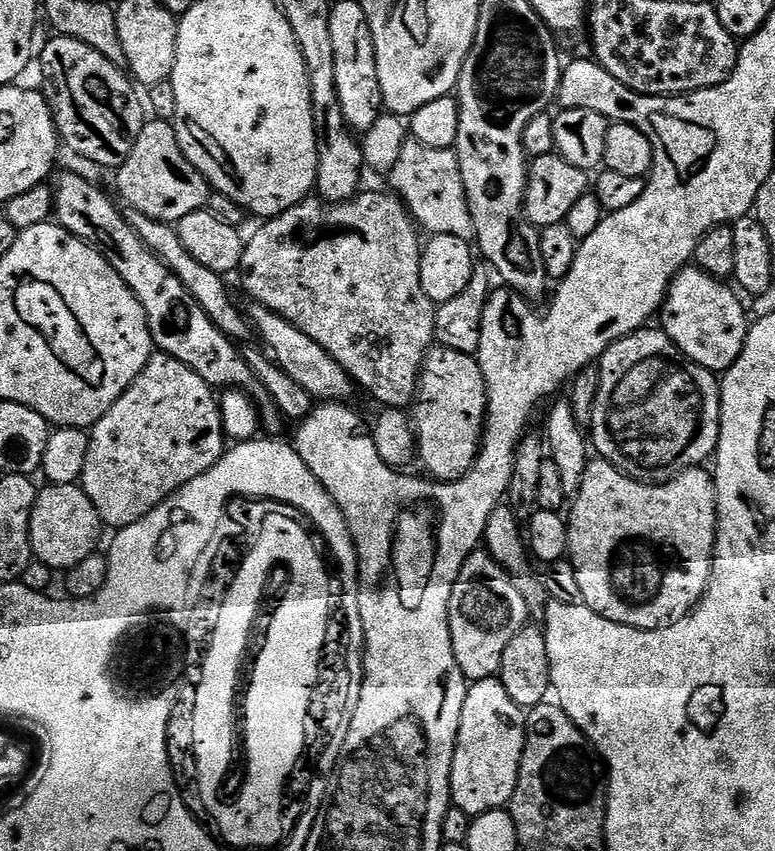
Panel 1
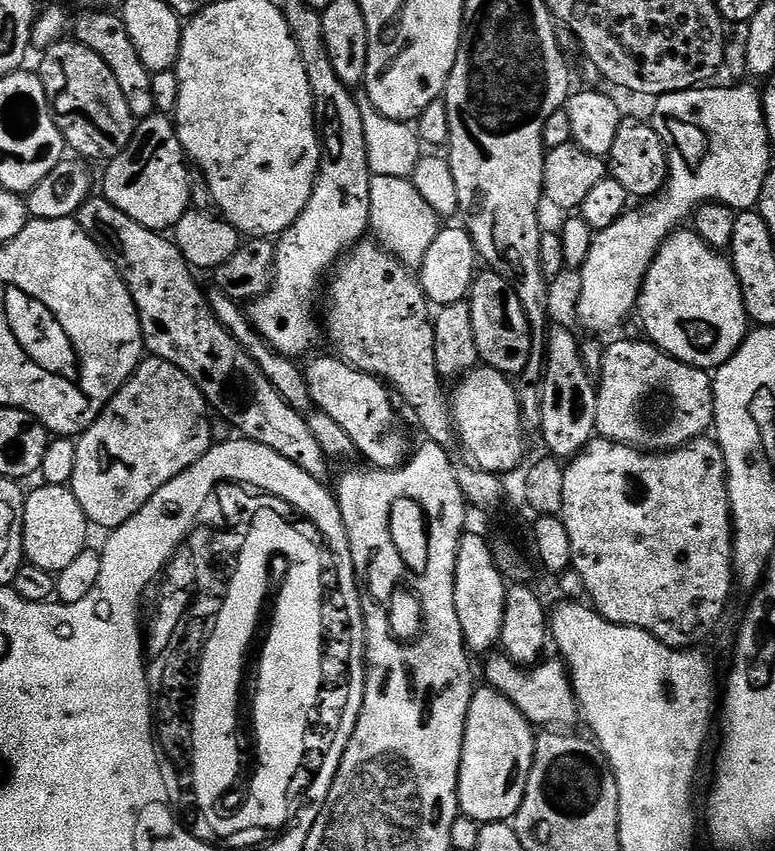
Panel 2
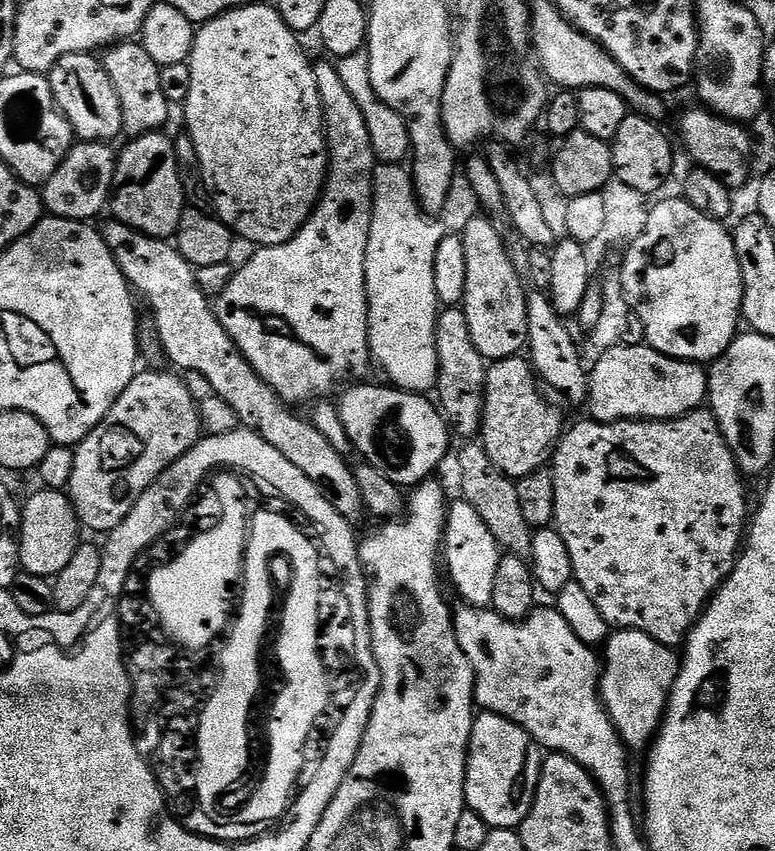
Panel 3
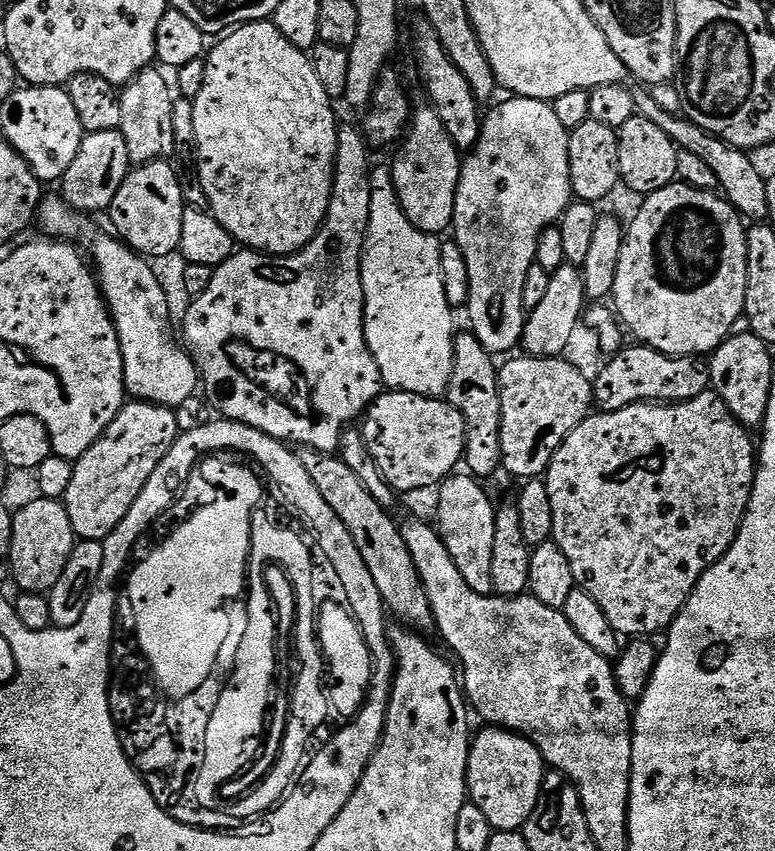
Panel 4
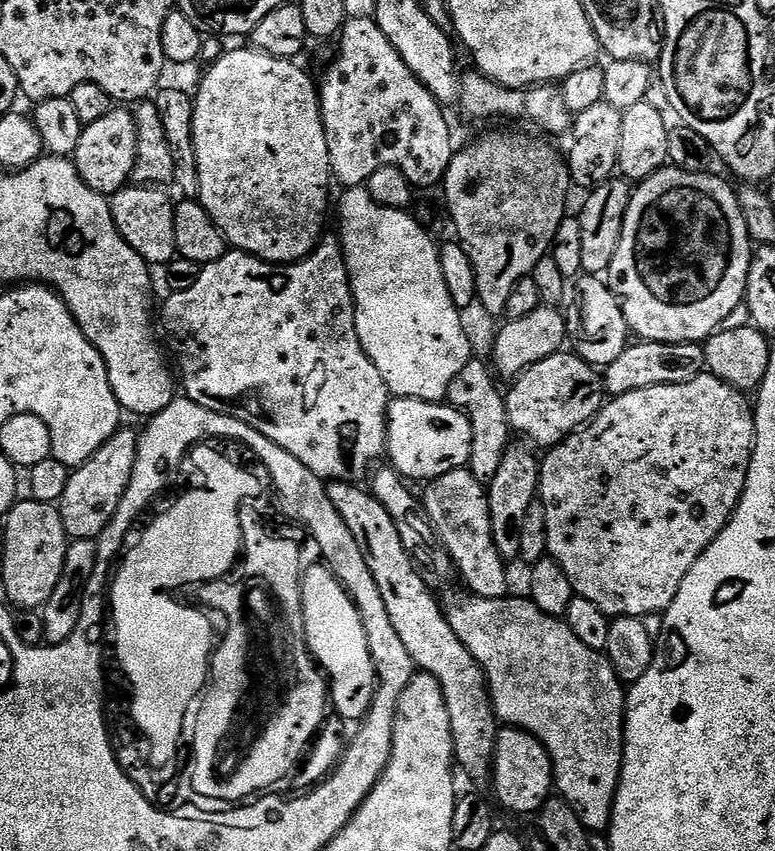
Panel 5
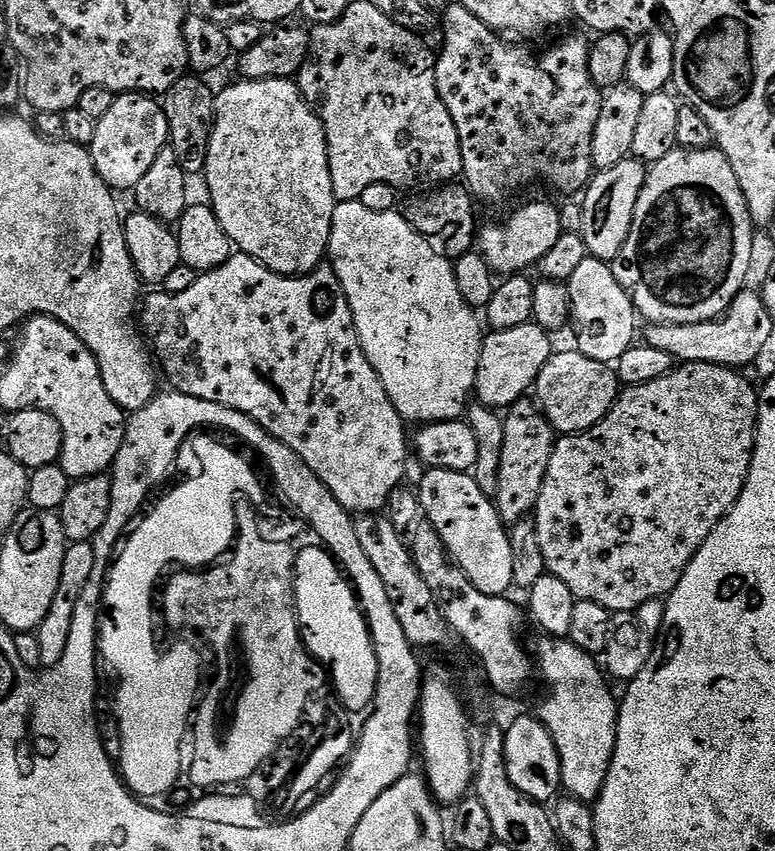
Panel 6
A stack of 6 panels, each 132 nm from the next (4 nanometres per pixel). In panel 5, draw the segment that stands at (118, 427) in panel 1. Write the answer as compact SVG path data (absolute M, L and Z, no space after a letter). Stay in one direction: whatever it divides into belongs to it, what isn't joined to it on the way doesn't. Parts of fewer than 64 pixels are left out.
M135 431L115 432L110 442L102 446L98 454L94 454L94 458L90 458L81 468L75 469L69 475L66 494L62 494L58 507L62 526L72 540L96 540L102 534L102 530L106 530L130 486L139 445L140 441Z

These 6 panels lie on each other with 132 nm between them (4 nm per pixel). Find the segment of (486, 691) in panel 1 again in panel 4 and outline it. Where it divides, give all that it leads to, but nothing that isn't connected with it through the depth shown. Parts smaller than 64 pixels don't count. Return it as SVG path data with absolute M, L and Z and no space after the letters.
M495 726L481 727L468 750L467 799L486 814L497 832L519 832L536 809L546 779L546 765L540 752L519 732Z

